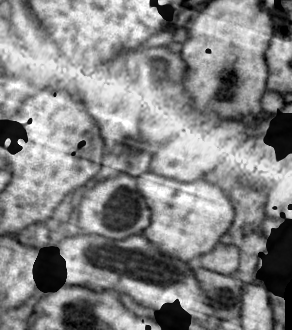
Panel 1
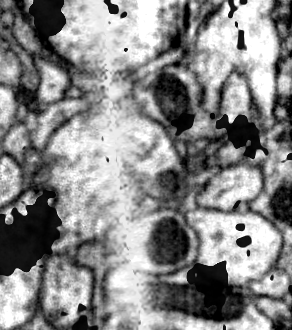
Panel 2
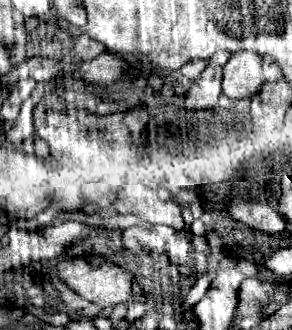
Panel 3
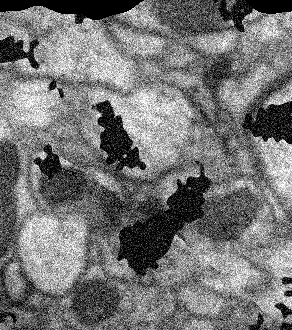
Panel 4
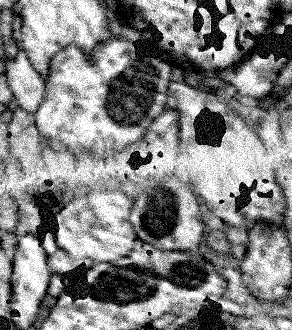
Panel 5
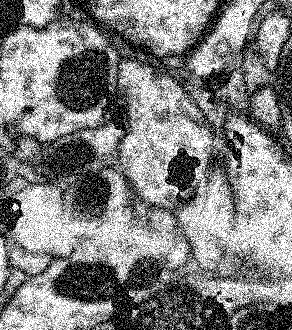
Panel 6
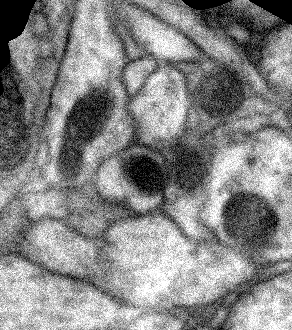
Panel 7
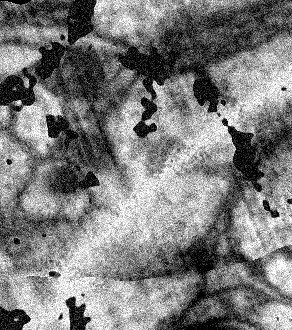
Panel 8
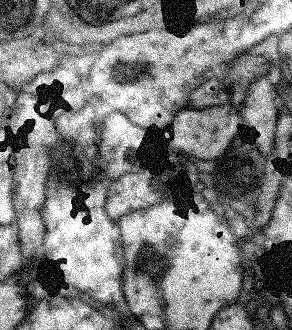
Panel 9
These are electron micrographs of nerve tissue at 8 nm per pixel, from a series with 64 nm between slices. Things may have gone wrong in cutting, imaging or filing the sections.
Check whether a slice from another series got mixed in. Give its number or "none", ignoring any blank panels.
3

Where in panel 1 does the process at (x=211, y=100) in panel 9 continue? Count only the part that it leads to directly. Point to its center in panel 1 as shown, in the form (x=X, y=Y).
(x=223, y=259)

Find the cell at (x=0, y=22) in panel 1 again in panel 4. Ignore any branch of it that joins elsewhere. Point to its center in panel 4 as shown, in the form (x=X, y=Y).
(x=251, y=37)

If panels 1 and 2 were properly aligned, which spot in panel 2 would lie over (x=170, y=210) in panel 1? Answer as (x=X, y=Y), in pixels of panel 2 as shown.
(x=216, y=241)

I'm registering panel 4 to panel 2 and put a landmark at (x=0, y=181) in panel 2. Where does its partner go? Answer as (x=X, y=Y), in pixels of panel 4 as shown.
(x=136, y=38)

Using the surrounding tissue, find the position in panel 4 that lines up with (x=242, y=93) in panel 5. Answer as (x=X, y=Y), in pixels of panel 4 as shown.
(x=222, y=106)

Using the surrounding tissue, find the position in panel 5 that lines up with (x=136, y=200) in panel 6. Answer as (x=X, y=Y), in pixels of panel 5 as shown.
(x=203, y=212)

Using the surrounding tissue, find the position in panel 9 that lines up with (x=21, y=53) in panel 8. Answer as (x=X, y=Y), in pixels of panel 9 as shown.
(x=263, y=117)

